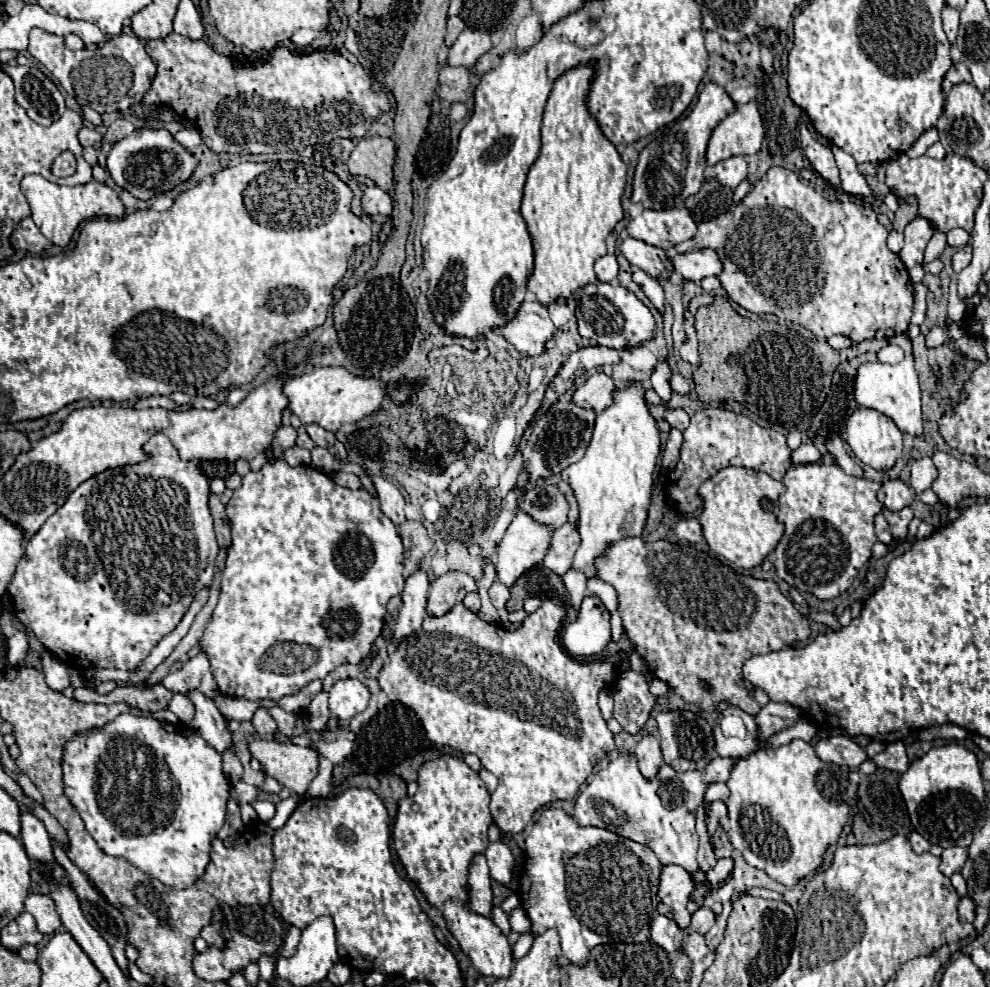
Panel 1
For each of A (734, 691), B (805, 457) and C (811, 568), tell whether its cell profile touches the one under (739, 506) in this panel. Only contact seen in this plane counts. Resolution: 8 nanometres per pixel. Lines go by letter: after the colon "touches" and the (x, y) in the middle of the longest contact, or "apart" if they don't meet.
A: touches (721, 558)
B: apart
C: touches (778, 519)

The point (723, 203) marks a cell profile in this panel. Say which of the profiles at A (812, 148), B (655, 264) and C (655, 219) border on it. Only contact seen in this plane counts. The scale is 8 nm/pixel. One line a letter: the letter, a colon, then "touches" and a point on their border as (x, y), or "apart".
A: apart
B: apart
C: touches (690, 214)

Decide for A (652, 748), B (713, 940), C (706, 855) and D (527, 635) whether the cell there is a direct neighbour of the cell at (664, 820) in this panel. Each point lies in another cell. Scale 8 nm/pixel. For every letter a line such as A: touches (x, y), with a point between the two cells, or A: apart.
A: touches (642, 773)
B: apart
C: touches (697, 835)
D: touches (584, 783)

